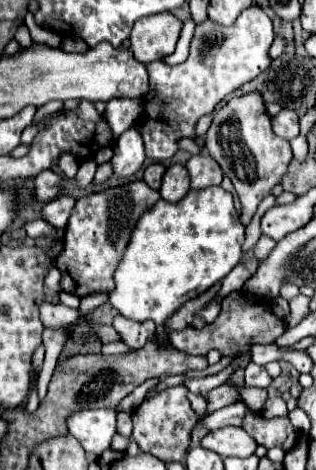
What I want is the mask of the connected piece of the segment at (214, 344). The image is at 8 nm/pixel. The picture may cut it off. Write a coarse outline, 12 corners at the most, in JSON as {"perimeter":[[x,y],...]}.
{"perimeter":[[222,299],[214,323],[172,331],[188,355],[238,355],[246,345],[274,343],[284,323],[264,305]]}

